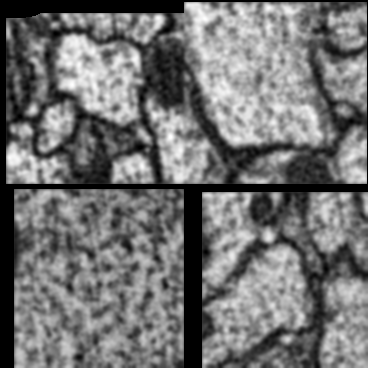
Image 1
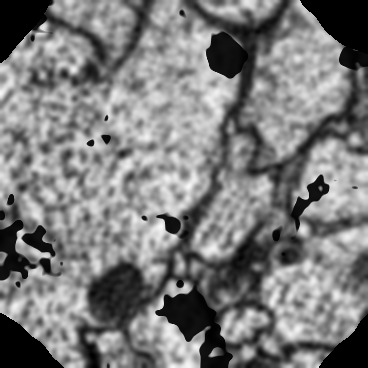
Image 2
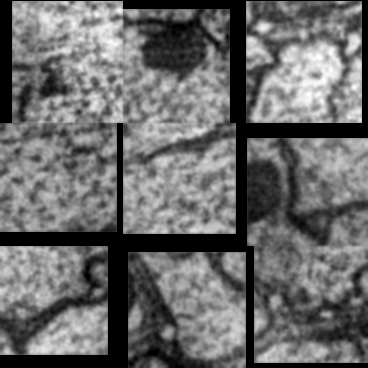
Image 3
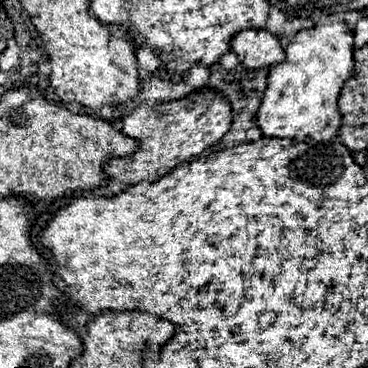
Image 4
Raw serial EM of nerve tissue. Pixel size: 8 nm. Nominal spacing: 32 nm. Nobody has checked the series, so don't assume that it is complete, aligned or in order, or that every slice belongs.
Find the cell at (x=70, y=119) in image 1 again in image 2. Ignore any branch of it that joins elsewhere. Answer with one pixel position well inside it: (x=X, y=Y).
(x=233, y=326)

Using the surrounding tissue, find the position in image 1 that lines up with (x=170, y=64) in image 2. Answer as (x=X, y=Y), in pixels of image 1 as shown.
(x=272, y=84)

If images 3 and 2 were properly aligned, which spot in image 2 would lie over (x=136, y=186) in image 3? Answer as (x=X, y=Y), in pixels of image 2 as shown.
(x=198, y=146)

